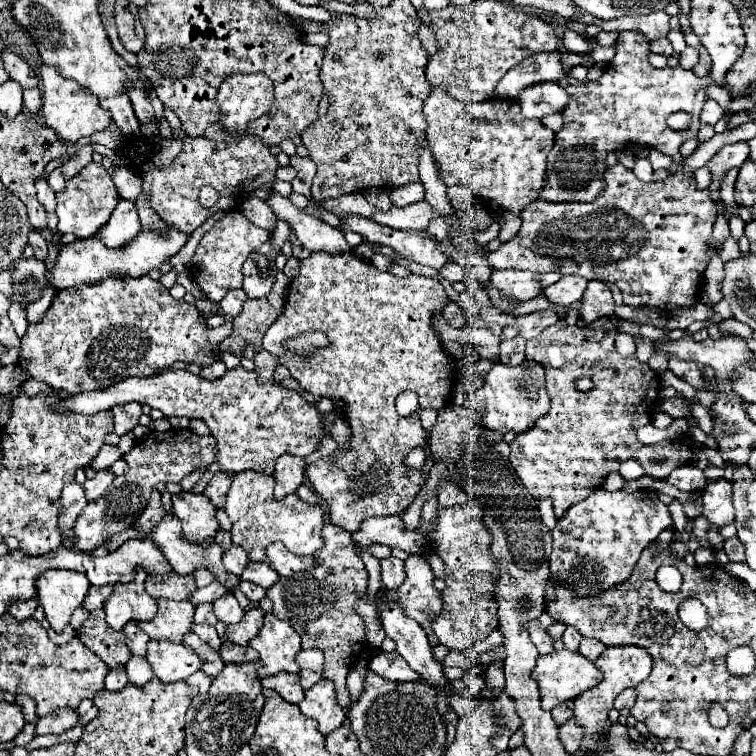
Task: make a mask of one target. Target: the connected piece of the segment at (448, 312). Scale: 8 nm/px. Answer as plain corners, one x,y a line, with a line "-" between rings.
449,302
449,304
443,308
443,316
445,316
447,324
453,326
453,328
463,328
463,326
465,326
465,314
463,314
463,310
459,308
459,304
455,304
455,302

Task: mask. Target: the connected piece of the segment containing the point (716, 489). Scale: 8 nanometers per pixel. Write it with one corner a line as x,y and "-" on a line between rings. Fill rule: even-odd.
725,480
713,482
703,490
703,516
715,526
727,526
735,520
731,504
731,484

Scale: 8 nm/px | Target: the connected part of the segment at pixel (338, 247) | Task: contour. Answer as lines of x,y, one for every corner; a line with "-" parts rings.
271,192
265,202
279,220
289,224
303,248
311,252
321,250
327,254
341,254
349,250
349,244
339,228
333,228
321,218
299,210
287,196

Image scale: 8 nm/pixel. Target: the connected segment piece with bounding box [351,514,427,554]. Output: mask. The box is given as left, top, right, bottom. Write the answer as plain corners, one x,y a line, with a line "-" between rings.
401,514
385,516
385,518
365,518
361,528
351,532
351,540
357,548
365,548
371,544
385,544
389,548
401,548
409,554
425,550
427,542
417,534
417,530
405,530
401,522

